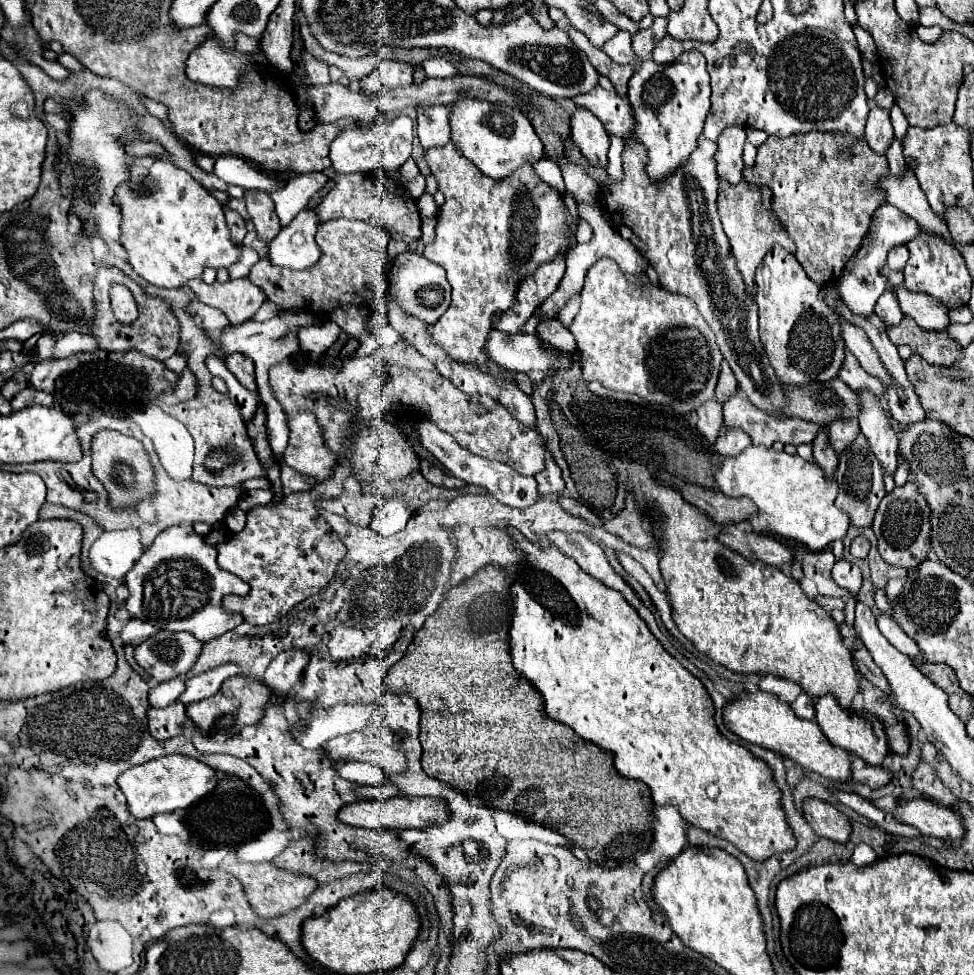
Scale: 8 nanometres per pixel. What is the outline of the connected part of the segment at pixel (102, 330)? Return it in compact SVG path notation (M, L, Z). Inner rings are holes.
M100 268L98 276L94 280L94 296L96 296L96 308L98 314L96 318L90 321L90 335L96 337L99 346L104 350L114 350L114 352L128 352L128 350L138 350L146 356L154 356L154 360L166 360L172 354L176 354L178 350L178 320L174 318L174 314L168 310L168 304L164 300L158 298L150 298L146 296L138 284L134 284L128 276L117 268ZM112 284L123 284L132 292L134 300L138 306L140 316L136 318L136 322L132 322L130 326L122 326L120 320L114 318L114 312L110 305L110 288Z

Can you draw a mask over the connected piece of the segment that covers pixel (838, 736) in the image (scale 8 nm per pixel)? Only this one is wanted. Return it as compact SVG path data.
M826 694L824 698L820 698L816 702L816 722L822 730L822 734L830 740L830 744L834 746L842 746L844 750L860 756L866 764L872 766L880 766L888 754L888 740L884 734L884 726L872 718L872 716L860 716L856 712L846 712L844 708L840 708L840 704L836 702L836 698L832 694Z

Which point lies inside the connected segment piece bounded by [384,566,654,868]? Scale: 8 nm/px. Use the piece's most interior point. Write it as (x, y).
(558, 781)

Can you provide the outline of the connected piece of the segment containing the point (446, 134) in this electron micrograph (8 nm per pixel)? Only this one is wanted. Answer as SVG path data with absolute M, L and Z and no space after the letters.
M450 106L418 108L418 136L424 150L450 142Z

